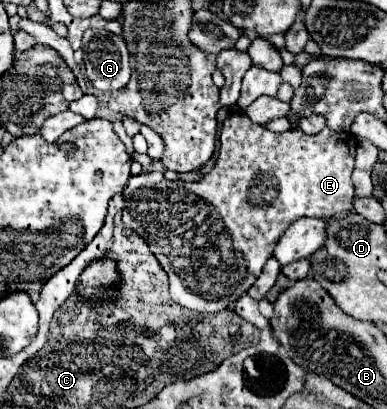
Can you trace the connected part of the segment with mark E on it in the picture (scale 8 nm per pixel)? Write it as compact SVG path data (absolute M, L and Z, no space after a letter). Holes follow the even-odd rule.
M230 114L222 124L220 150L226 154L222 154L222 158L218 156L212 172L198 182L190 184L166 180L162 172L154 170L132 176L124 190L126 206L122 210L122 222L146 240L166 270L172 300L196 312L220 312L232 308L234 302L258 280L266 260L272 256L272 248L292 222L298 218L332 218L340 212L352 210L354 200L352 170L356 138L350 132L334 132L324 128L316 136L308 136L302 130L276 134L260 124L254 124L246 114ZM204 260L206 282L188 282Z

